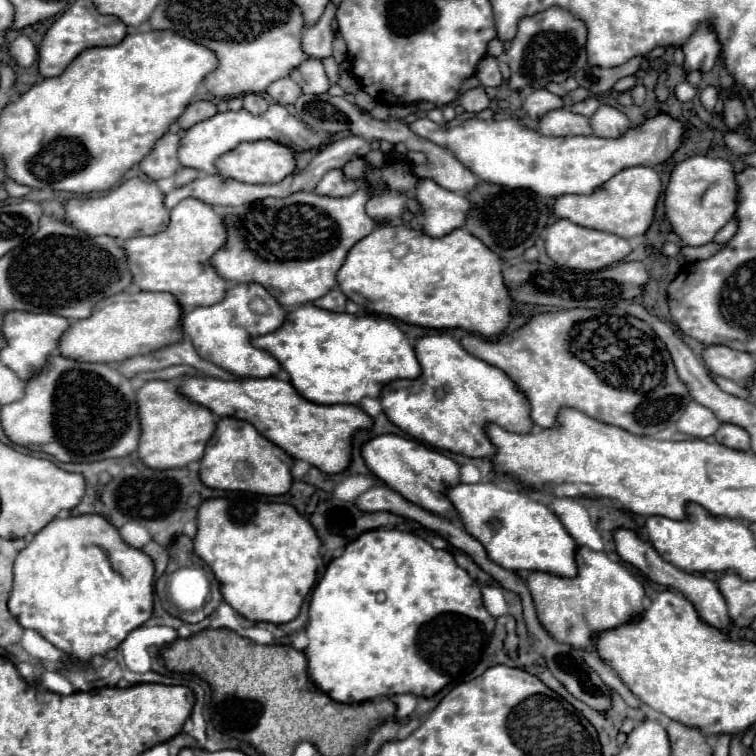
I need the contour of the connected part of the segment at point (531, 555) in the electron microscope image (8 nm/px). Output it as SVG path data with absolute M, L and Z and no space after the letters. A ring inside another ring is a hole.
M493 482L481 484L457 484L447 490L449 500L457 508L465 530L475 536L487 550L489 558L507 568L507 570L529 570L529 572L557 572L557 576L577 576L577 564L573 564L573 556L577 554L577 544L563 528L559 518L539 500L533 500L531 494L513 486L513 484L498 485Z

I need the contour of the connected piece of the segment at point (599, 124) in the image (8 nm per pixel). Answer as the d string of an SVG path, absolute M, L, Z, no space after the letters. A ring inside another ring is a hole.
M605 104L599 106L599 110L589 120L591 120L593 134L603 138L617 138L629 128L627 116L621 110L613 106L605 106Z

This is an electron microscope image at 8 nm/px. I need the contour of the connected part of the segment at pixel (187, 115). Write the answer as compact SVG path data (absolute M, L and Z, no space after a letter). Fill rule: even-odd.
M193 102L193 104L189 104L189 108L185 108L185 112L179 116L177 122L183 130L187 130L193 124L203 122L203 120L215 116L215 114L217 114L217 108L215 108L213 102Z

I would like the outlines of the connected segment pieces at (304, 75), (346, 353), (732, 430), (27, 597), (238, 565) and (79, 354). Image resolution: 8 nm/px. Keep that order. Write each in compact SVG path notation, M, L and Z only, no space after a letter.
M319 60L301 62L293 72L289 72L289 78L297 80L303 94L325 94L331 86Z
M307 304L297 310L291 310L279 330L255 338L253 344L273 354L283 366L283 370L291 374L291 384L295 386L295 390L315 404L359 404L365 396L379 398L381 388L389 384L389 380L415 380L417 376L421 376L421 366L417 364L413 344L393 324L391 318L379 314L337 314Z
M721 424L715 432L715 440L723 446L735 448L735 450L749 450L751 440L749 434L743 428L737 428L735 424Z
M89 514L69 516L65 520L55 518L43 530L39 530L35 538L17 554L13 568L15 580L9 598L9 612L13 614L13 618L23 628L37 630L53 646L83 662L91 660L97 654L115 650L125 640L125 636L131 630L143 626L153 612L153 560L145 552L131 548L121 538L117 538L119 556L125 558L125 564L119 564L123 568L117 570L117 566L109 560L107 548L95 544L97 538L105 534L107 526L109 522L105 522L105 528L89 528Z
M209 498L197 512L197 536L193 540L195 554L213 570L221 582L221 594L241 616L251 622L291 622L311 592L315 580L324 566L321 557L321 540L311 522L289 504L259 502L259 500L233 500Z
M123 292L97 304L89 318L73 322L61 338L59 350L63 356L73 360L117 364L127 358L151 354L159 348L181 342L185 336L181 318L183 308L177 304L175 296L169 296L167 292Z

